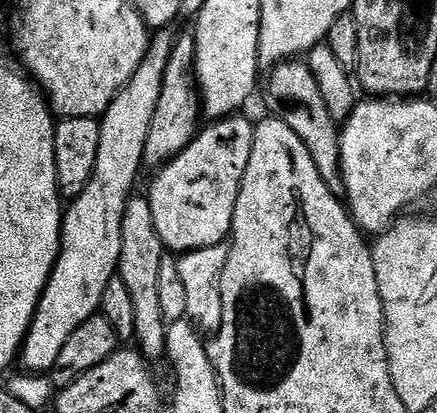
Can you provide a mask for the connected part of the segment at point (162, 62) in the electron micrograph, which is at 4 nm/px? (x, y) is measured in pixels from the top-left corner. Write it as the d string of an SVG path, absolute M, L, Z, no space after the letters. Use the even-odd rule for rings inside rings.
M167 34L152 35L151 45L147 48L145 58L141 58L141 66L129 78L126 86L113 98L107 111L99 120L101 130L101 146L97 146L97 162L93 166L93 178L89 178L89 186L81 190L76 200L66 205L63 214L63 232L59 235L59 257L47 279L42 298L31 320L31 328L23 340L21 364L28 373L47 374L57 362L65 342L69 342L69 334L81 326L91 316L99 312L101 294L105 294L105 286L116 279L121 258L121 218L125 218L125 206L136 191L135 179L144 171L143 155L145 154L145 138L149 138L149 125L153 123L153 110L157 110L157 98L161 98L161 82L165 78L165 66L169 66L172 37Z

